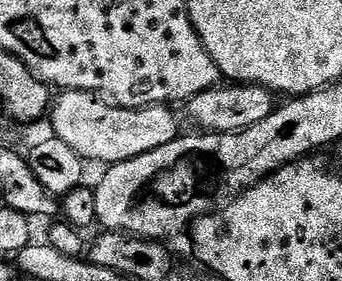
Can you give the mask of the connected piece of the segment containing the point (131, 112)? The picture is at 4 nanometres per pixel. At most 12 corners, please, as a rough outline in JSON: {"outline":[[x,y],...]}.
{"outline":[[63,90],[54,139],[103,166],[181,135],[167,104],[120,108]]}

